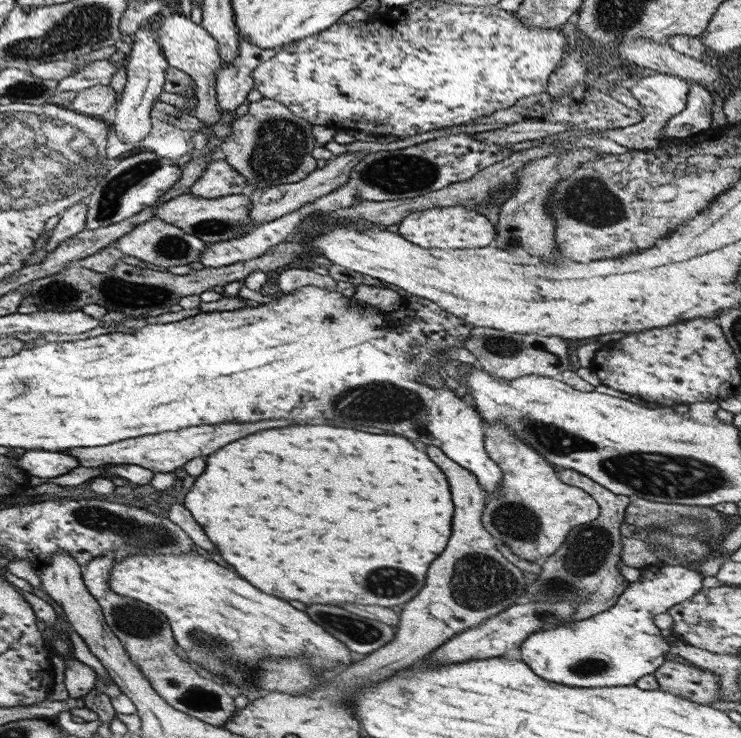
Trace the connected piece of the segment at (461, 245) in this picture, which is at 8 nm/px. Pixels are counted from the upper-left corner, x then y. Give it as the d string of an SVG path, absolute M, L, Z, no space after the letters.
M439 206L407 214L398 224L398 234L403 240L421 248L465 249L481 248L494 240L494 226L485 216L463 206Z

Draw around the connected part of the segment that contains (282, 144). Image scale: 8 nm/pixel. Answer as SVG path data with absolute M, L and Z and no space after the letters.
M261 97L250 102L233 119L230 135L221 139L219 156L243 176L249 192L303 180L319 167L310 155L313 148L315 139L311 134L311 124L291 114L283 104Z

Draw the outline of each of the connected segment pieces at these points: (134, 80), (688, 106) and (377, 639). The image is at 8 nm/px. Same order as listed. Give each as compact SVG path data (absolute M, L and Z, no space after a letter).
M137 28L133 33L135 33L135 36L133 36L131 52L128 59L123 59L126 75L122 97L116 102L115 119L111 124L115 136L121 142L129 144L131 148L135 148L133 144L141 142L151 128L149 110L151 110L151 105L156 98L161 94L165 69L168 66L155 41L155 34L153 34L151 28Z
M689 83L683 110L665 122L661 134L667 139L685 139L708 130L711 124L711 105L711 92L699 84Z
M313 604L313 606L307 606L305 614L309 616L311 622L319 624L329 636L345 644L349 652L359 652L359 654L381 648L383 644L393 639L396 630L389 624L355 616L335 606Z

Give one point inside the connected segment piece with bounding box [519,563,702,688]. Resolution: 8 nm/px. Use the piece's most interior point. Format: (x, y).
(615, 647)

